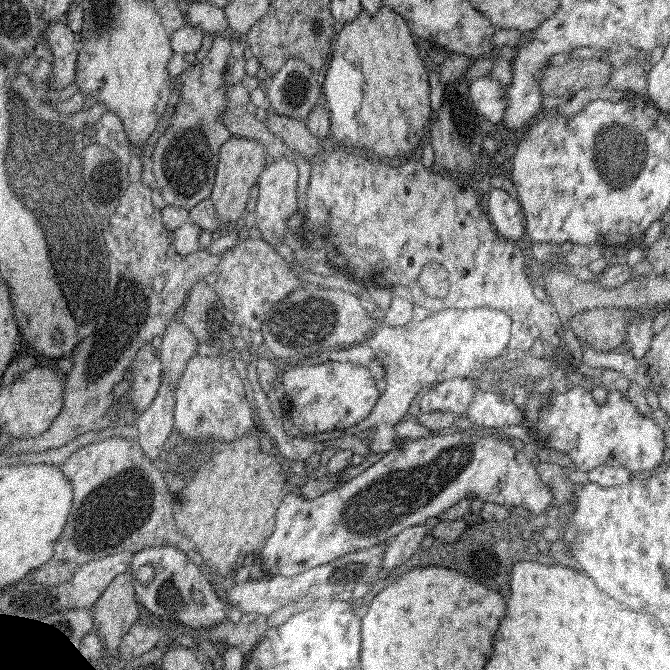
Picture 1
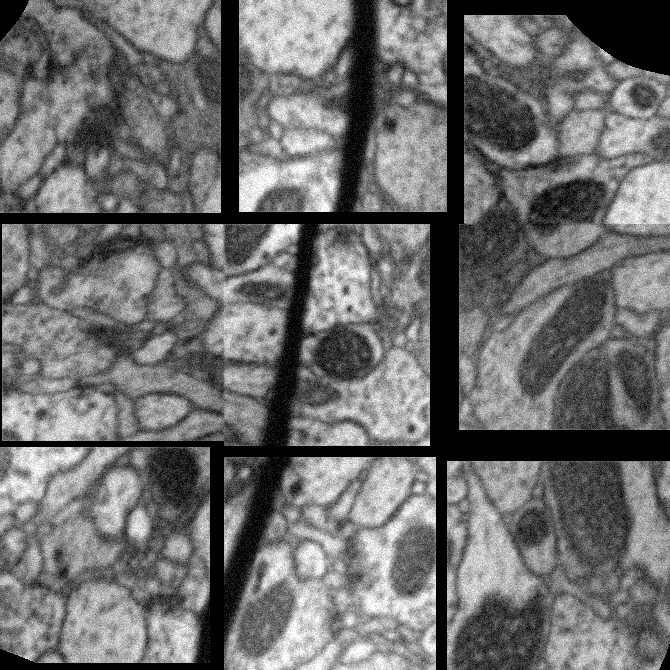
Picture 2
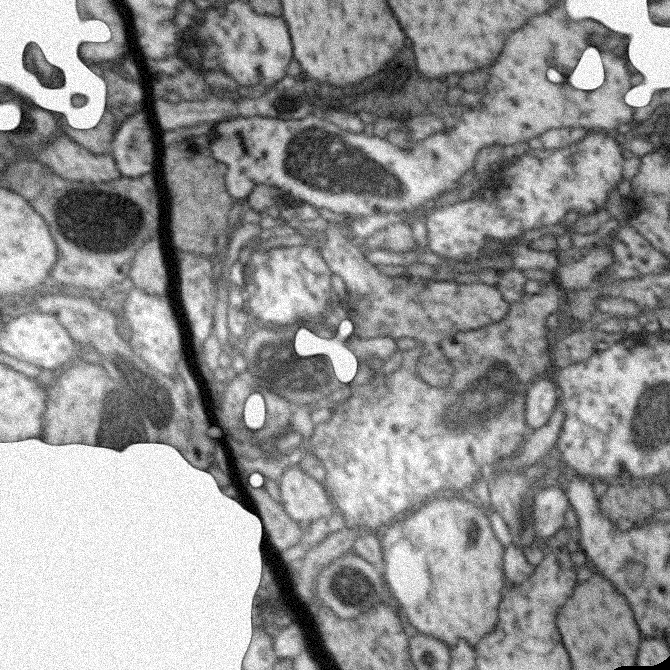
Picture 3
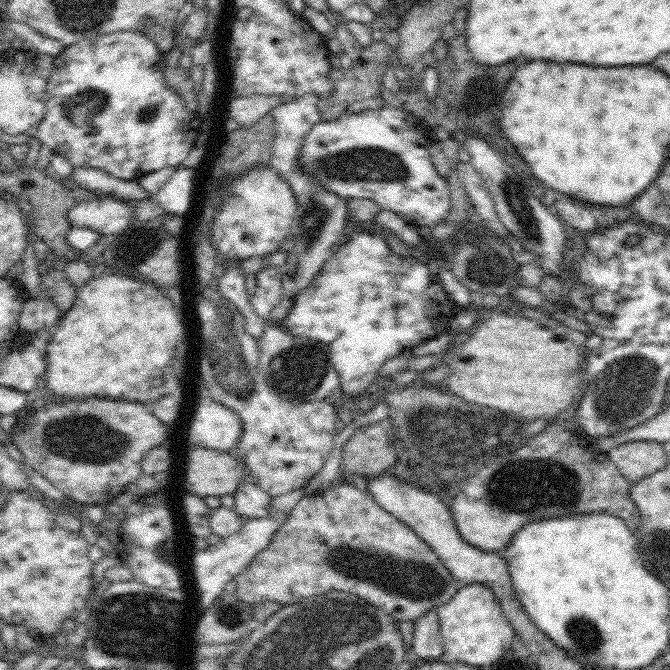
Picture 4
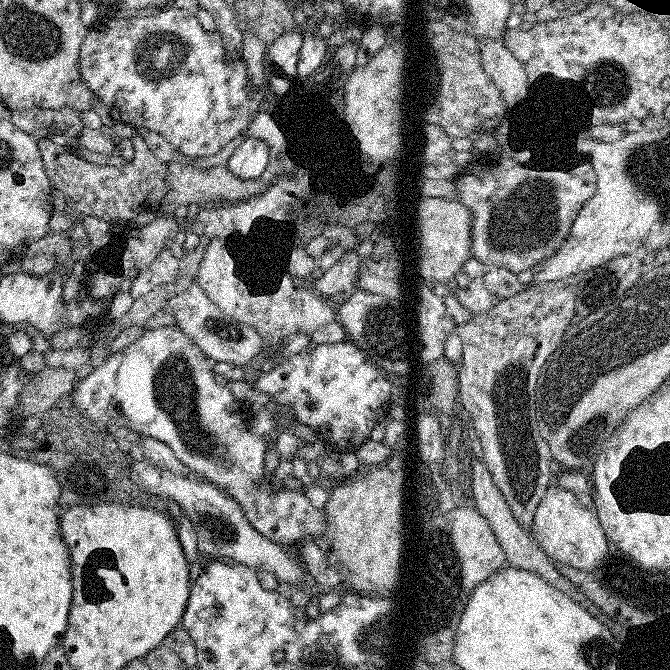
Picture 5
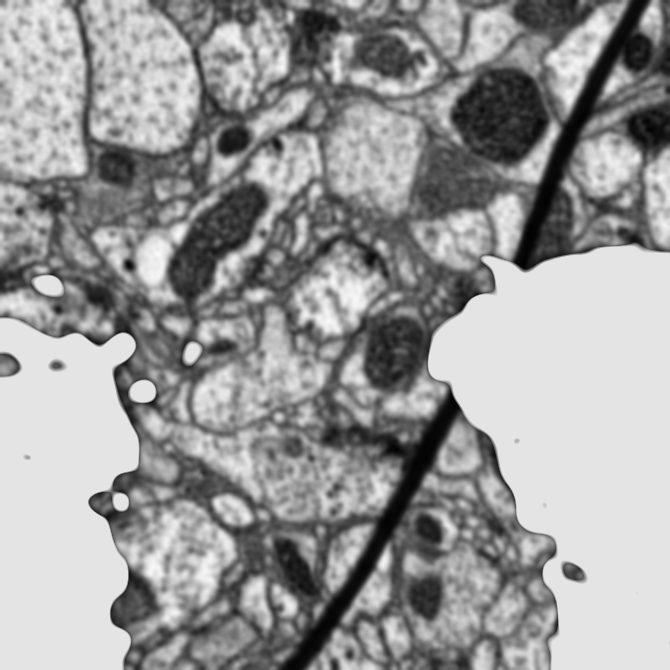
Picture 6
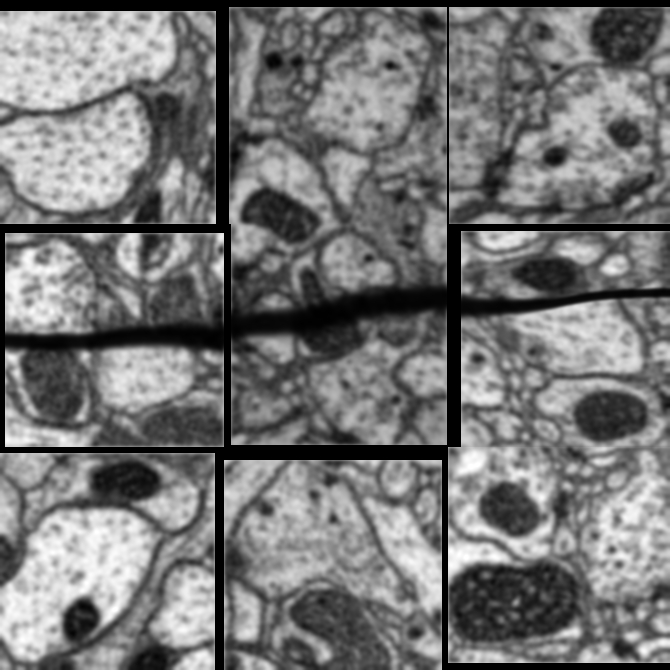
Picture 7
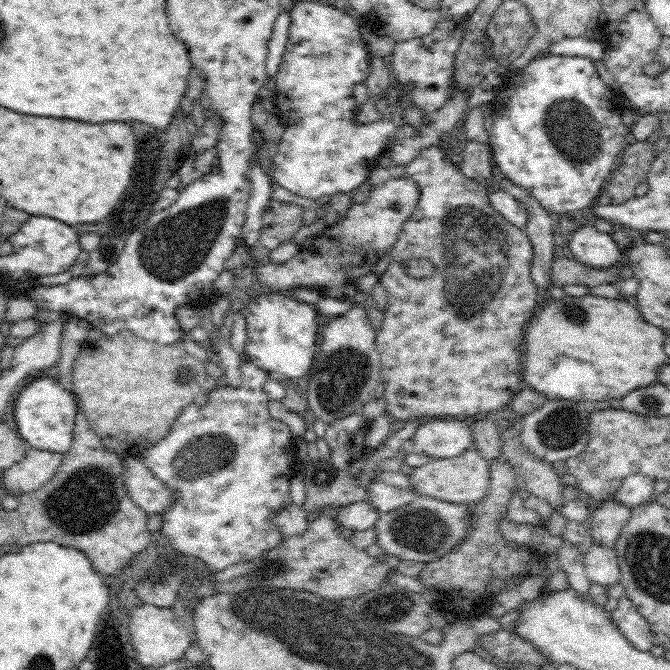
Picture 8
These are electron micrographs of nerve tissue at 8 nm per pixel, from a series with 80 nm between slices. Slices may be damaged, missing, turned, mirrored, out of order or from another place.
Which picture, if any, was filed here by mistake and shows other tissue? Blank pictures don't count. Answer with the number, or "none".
none

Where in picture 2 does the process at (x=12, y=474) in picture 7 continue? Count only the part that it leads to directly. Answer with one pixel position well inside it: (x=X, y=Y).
(x=579, y=133)

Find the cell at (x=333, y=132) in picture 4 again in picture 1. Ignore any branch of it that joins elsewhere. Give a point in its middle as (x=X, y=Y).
(x=417, y=481)

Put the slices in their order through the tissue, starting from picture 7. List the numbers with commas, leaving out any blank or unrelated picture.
7, 4, 2, 5, 6, 1, 3, 8

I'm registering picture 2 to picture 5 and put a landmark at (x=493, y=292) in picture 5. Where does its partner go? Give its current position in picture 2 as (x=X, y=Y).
(x=457, y=473)

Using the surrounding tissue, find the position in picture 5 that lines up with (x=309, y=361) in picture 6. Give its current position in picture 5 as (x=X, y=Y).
(x=307, y=329)

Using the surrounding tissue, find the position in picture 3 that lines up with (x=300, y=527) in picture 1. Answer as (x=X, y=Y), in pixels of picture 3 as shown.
(x=252, y=162)

